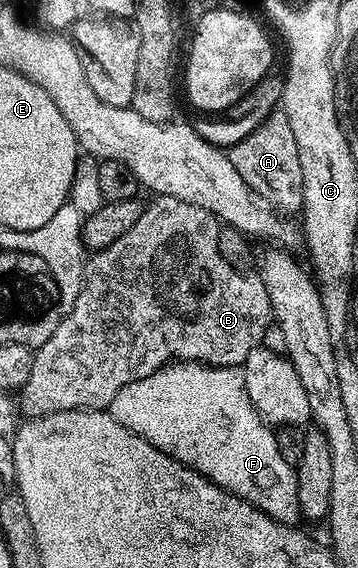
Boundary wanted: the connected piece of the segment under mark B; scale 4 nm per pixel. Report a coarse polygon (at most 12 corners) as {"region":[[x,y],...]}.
{"region":[[151,198],[84,264],[25,418],[103,409],[273,324],[209,209]]}

